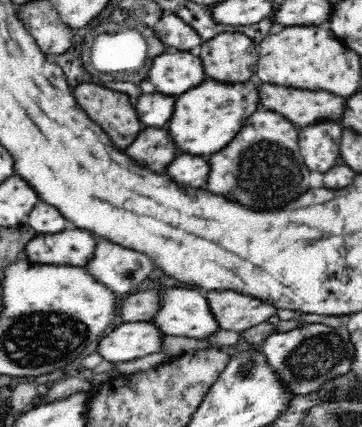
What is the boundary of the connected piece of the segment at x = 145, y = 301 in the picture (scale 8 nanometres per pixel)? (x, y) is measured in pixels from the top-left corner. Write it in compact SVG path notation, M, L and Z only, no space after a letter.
M160 287L130 293L120 305L120 323L122 322L150 322L152 315L158 311L158 293Z

